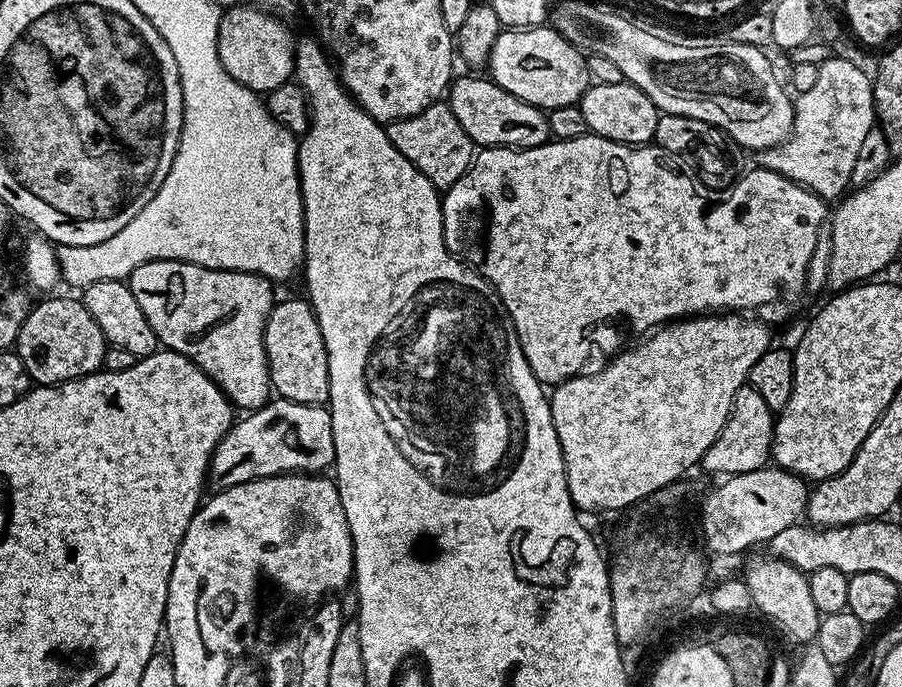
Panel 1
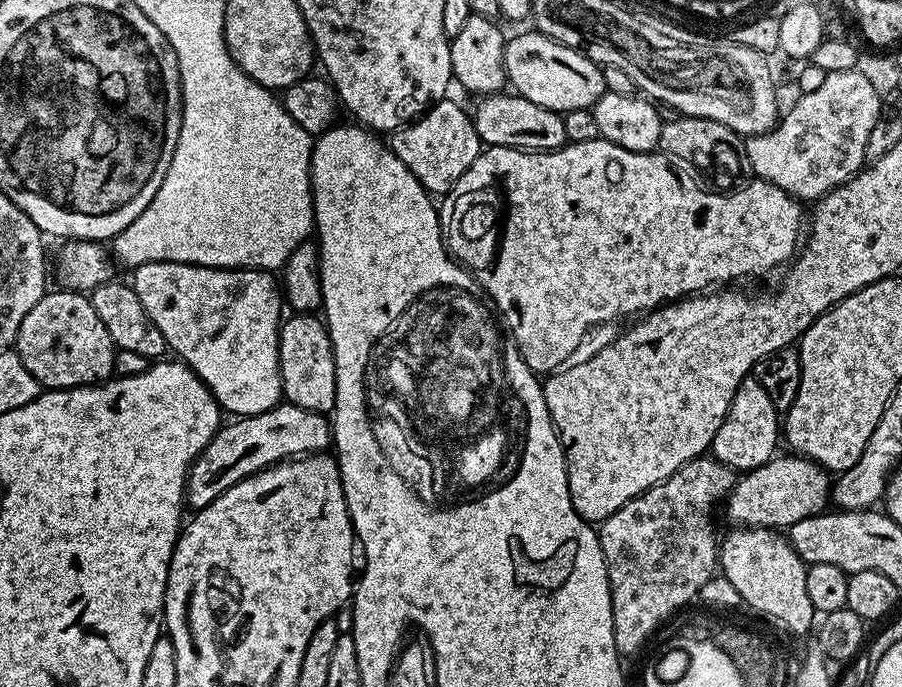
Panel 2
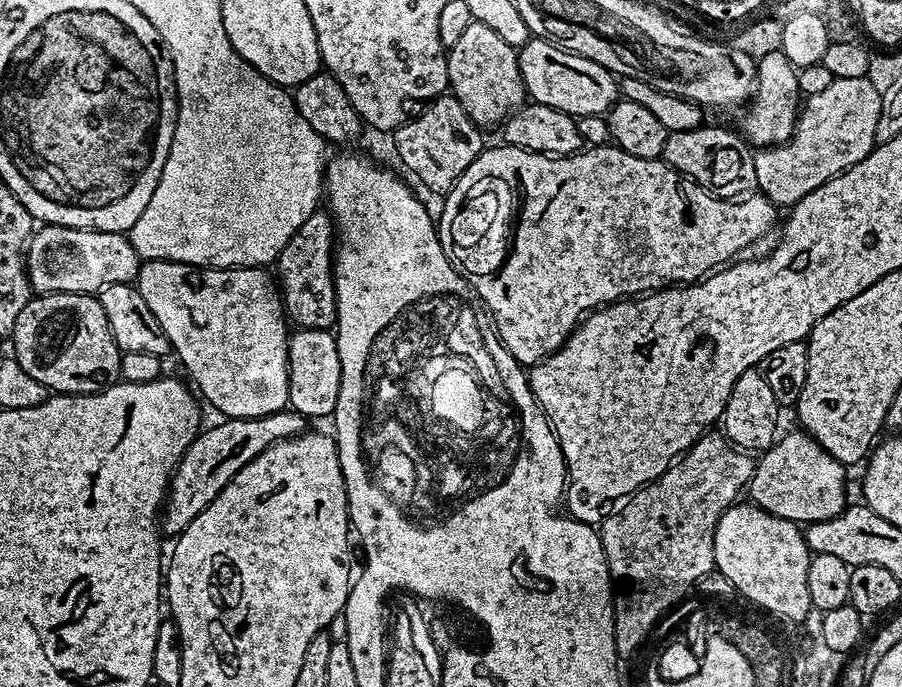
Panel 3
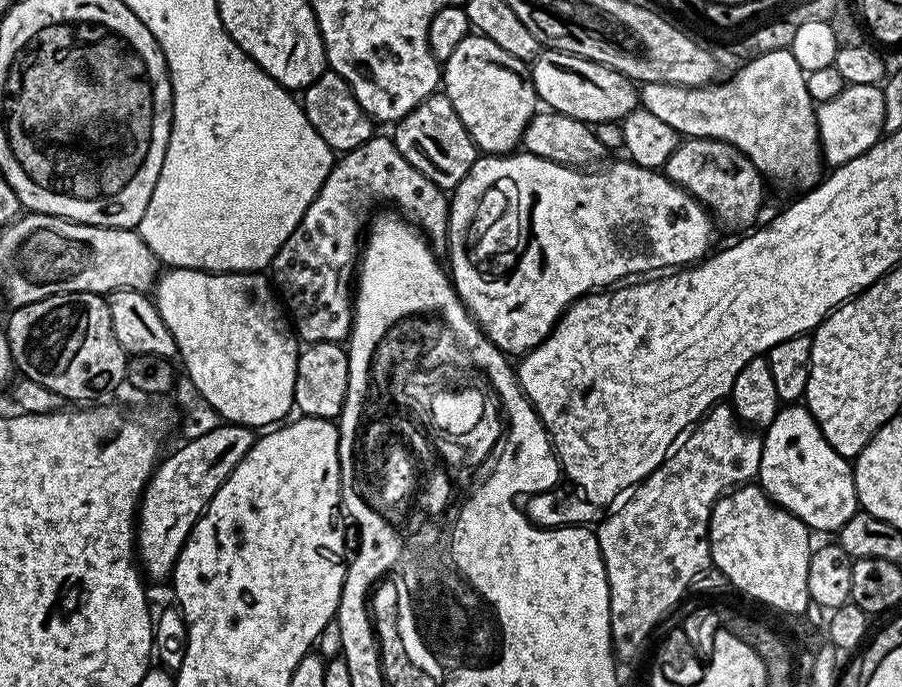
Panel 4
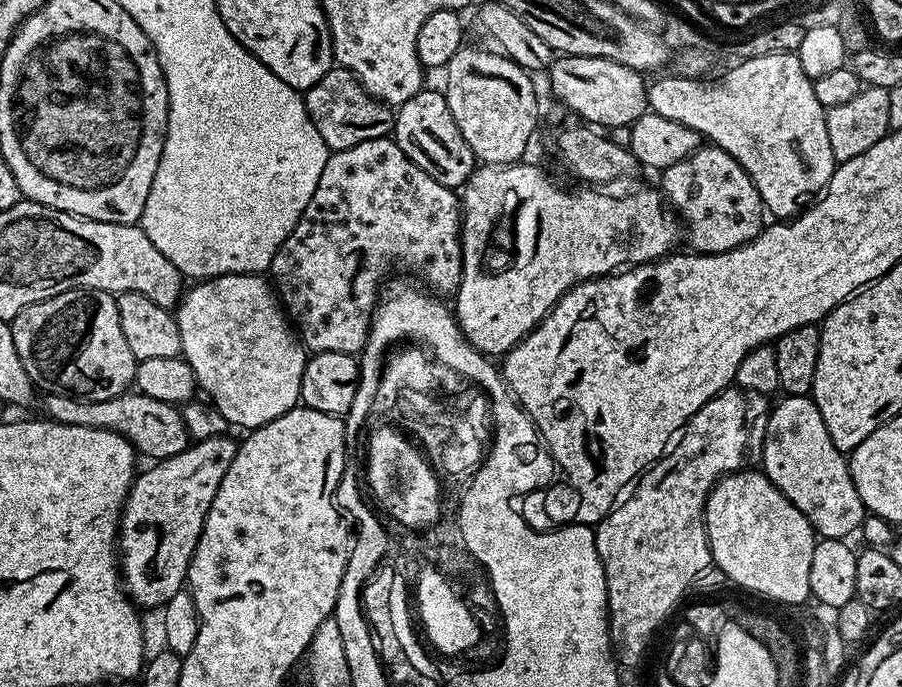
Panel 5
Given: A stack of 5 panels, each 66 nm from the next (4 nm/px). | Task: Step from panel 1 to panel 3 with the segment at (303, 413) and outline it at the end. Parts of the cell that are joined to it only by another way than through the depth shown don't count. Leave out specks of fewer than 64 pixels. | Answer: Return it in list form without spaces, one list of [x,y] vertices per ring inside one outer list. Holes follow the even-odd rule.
[[[291,410],[272,413],[262,418],[224,418],[219,422],[221,424],[216,424],[213,428],[205,427],[201,431],[172,473],[162,509],[162,528],[165,533],[183,532],[194,518],[198,518],[198,514],[202,514],[202,510],[206,510],[206,506],[210,506],[210,502],[214,502],[214,498],[232,481],[234,474],[242,470],[242,466],[258,458],[258,454],[262,454],[270,445],[299,436],[306,428],[305,417]]]

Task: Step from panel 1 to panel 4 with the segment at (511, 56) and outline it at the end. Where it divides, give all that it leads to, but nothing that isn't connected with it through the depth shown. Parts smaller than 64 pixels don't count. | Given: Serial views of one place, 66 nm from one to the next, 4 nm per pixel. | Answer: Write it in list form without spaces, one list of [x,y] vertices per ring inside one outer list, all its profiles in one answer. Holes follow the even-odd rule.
[[[541,51],[530,64],[536,95],[553,112],[573,116],[589,126],[602,122],[623,121],[638,107],[638,88],[628,77],[593,60],[584,60],[569,52]]]

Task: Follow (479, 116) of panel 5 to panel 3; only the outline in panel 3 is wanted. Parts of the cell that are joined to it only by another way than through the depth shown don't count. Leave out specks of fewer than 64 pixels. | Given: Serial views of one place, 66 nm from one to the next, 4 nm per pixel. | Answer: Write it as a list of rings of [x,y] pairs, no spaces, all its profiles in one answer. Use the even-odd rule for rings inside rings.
[[[470,22],[466,30],[456,41],[450,45],[446,52],[448,58],[448,82],[451,95],[466,110],[469,118],[481,129],[487,130],[495,126],[503,125],[504,121],[525,103],[526,93],[524,91],[524,79],[520,73],[520,57],[517,49],[511,48],[494,30],[486,26]]]

